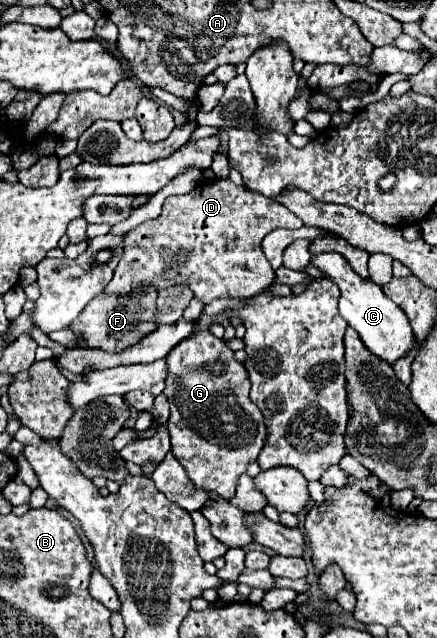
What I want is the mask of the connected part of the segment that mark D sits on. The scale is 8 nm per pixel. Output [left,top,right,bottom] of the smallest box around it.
[106,179,304,305]

